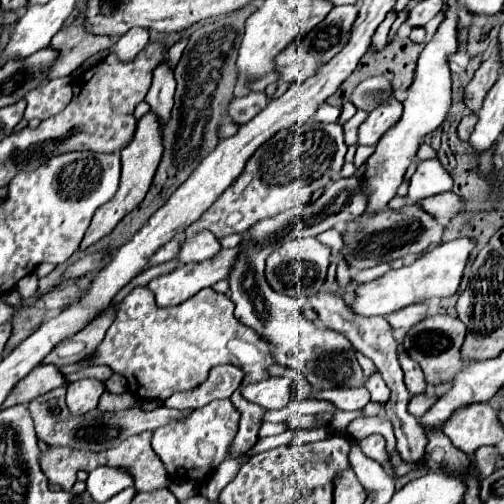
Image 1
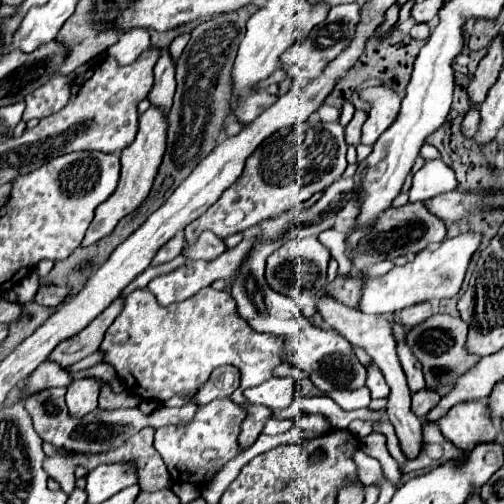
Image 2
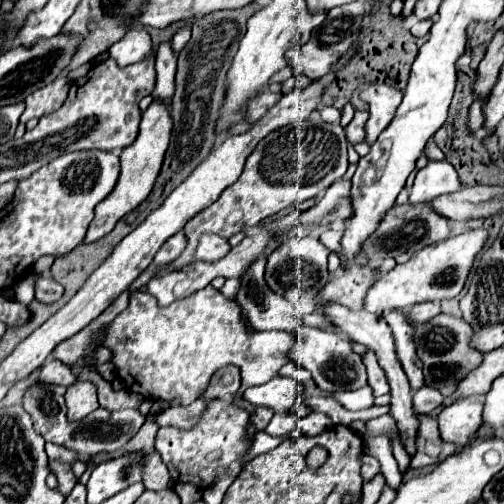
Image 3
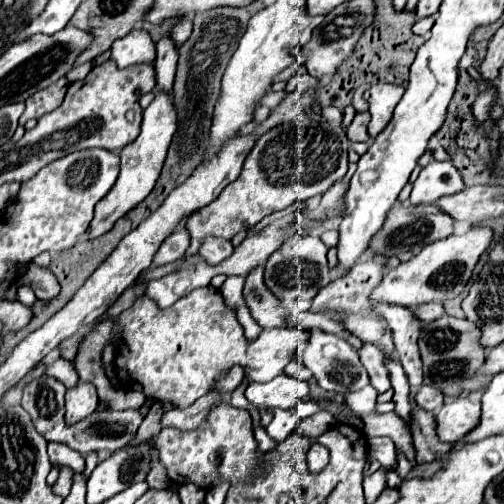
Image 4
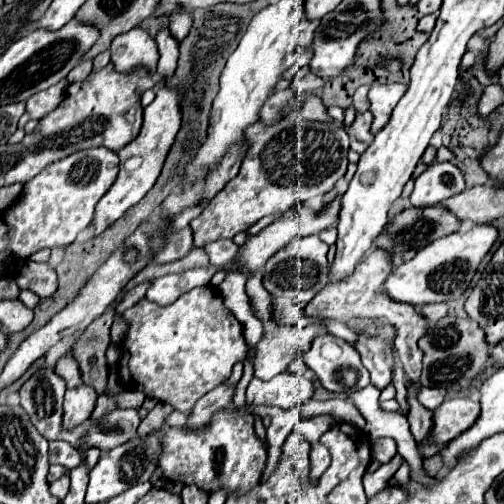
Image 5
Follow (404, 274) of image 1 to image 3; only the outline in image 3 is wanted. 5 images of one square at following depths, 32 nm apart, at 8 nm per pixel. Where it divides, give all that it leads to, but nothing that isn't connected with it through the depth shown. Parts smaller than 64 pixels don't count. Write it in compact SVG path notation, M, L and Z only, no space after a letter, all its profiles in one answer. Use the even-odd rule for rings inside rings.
M478 228L478 230L468 230L460 236L450 236L444 242L436 242L436 244L422 248L414 258L410 258L404 264L398 264L394 270L382 274L376 280L376 284L368 290L364 308L368 312L382 312L382 310L392 310L392 308L404 310L414 304L458 296L486 240L488 240L488 232Z

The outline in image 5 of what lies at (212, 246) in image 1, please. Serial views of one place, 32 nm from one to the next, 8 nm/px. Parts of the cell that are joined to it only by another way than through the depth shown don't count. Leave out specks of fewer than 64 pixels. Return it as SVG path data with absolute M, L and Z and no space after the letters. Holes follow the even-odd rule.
M214 240L206 244L206 252L210 256L210 264L216 268L226 268L230 262L236 264L236 252L240 246L236 246L232 240Z

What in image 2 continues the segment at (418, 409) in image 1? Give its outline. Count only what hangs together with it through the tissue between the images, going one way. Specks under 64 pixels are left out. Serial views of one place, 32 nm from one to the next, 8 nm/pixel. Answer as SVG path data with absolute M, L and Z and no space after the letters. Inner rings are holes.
M424 388L424 390L416 392L416 394L412 394L412 412L414 412L418 418L422 418L422 416L426 416L426 412L430 412L432 406L436 406L438 402L440 402L440 394L438 394L436 390Z

